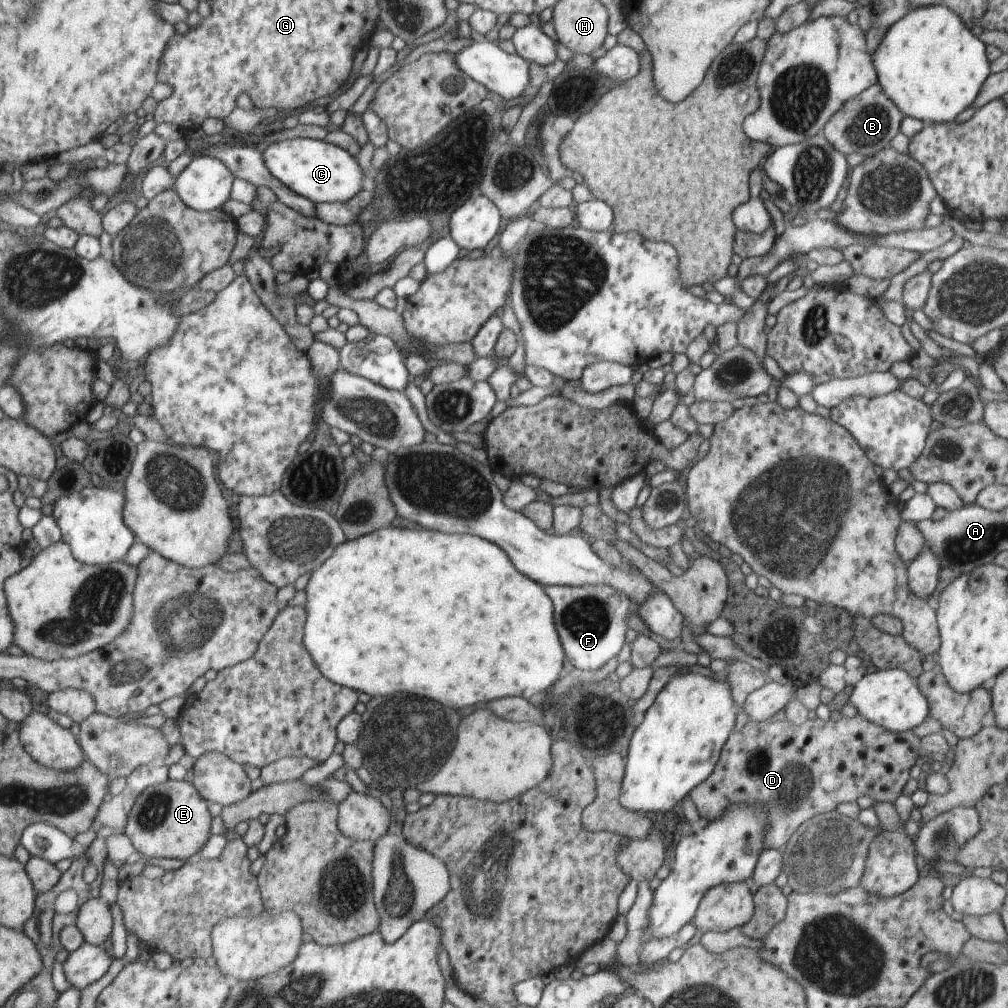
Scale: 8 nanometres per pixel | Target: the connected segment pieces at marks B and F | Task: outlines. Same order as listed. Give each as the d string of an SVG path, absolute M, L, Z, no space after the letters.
M877 82L844 103L843 107L830 117L822 131L828 142L841 153L846 155L858 152L864 157L871 157L890 146L890 140L899 132L902 119L902 111L884 94Z
M545 585L544 588L554 605L555 627L564 644L565 658L576 668L576 673L604 669L608 660L627 644L624 638L628 630L629 596L610 585Z

